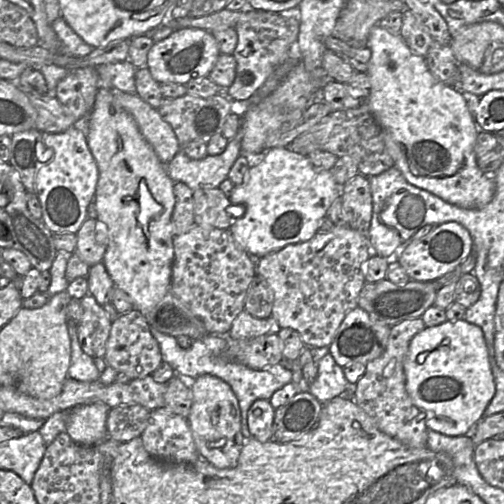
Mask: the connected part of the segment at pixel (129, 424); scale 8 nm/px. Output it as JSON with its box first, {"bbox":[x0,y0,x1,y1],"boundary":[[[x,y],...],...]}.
{"bbox":[108,404,150,442],"boundary":[[[121,404],[108,411],[108,436],[118,442],[127,442],[145,430],[150,411],[141,404]]]}

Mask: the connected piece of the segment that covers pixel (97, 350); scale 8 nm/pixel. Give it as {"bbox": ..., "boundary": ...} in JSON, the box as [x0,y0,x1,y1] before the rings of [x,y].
{"bbox":[77,293,113,358],"boundary":[[[88,293],[80,303],[83,316],[77,330],[81,348],[92,358],[104,357],[113,321],[93,295]]]}

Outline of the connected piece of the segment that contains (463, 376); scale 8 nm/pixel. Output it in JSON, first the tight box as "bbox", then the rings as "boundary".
{"bbox":[404,320,496,436],"boundary":[[[465,320],[425,327],[411,340],[404,361],[406,390],[424,412],[428,429],[464,436],[483,418],[496,386],[482,329]]]}

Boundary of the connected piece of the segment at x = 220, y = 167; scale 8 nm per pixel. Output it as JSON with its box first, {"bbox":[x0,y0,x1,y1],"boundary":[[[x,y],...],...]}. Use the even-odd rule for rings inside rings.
{"bbox":[165,130,242,191],"boundary":[[[239,130],[236,137],[228,142],[223,153],[215,156],[207,155],[199,160],[191,159],[180,150],[169,163],[165,164],[167,173],[174,182],[183,182],[192,191],[202,188],[217,188],[225,179],[228,179],[231,167],[241,155],[241,140],[242,133]]]}

